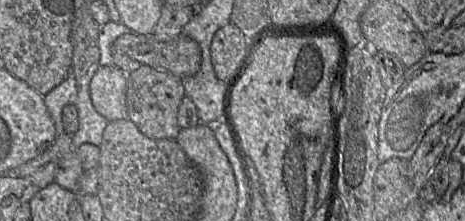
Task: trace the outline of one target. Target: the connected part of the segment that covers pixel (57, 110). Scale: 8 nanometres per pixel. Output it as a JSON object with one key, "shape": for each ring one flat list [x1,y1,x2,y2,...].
{"shape":[[72,63,68,76,58,86,43,96,44,103,52,118,56,134,64,134,62,123,62,109,67,104,76,105,77,81,72,72]]}

